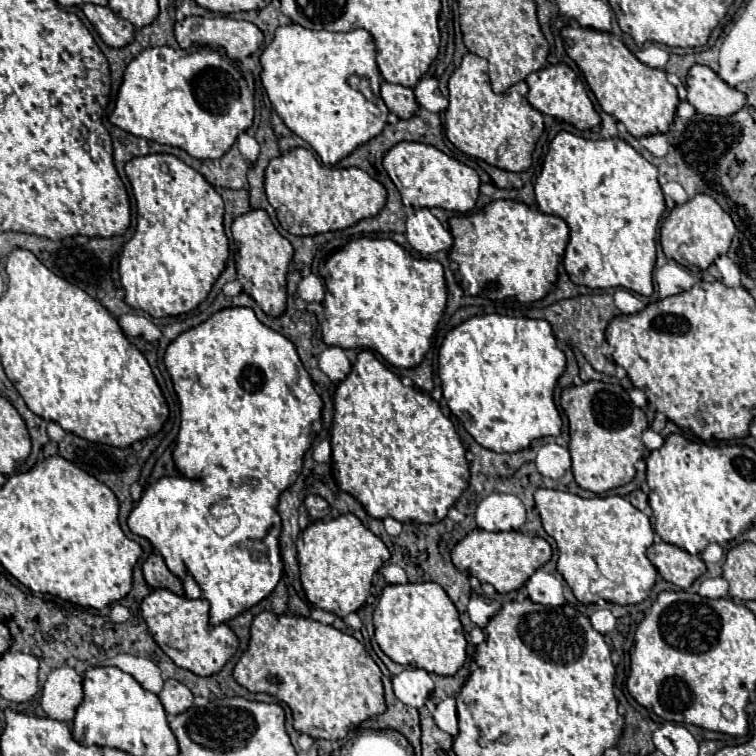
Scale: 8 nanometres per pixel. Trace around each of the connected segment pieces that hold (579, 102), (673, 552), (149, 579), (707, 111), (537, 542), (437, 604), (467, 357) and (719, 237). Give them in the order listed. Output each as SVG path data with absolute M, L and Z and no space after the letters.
M556 64L556 66L546 66L542 70L536 70L526 78L526 84L528 84L528 102L538 112L564 120L578 130L590 130L592 126L600 124L600 114L594 110L594 104L586 94L584 82L566 64Z
M656 540L648 552L646 552L648 560L656 566L658 574L680 586L680 588L688 588L698 576L702 576L706 572L706 564L702 562L702 558L686 554L686 550L678 548L678 546L670 546L662 540Z
M154 552L148 556L148 560L142 564L142 574L150 588L166 588L176 596L184 596L180 580L166 568L164 558L160 554Z
M694 64L686 76L688 102L704 116L732 116L746 104L744 92L728 86L714 70Z
M472 530L466 534L452 550L452 562L458 570L476 576L482 584L488 582L500 594L508 594L520 590L530 574L544 566L552 556L552 548L544 538L528 536L518 530L512 532L486 532L486 530Z
M434 582L386 586L375 606L373 624L378 646L398 664L452 676L466 660L466 638L462 634L458 610L448 594Z
M498 314L474 316L450 330L438 352L438 378L450 412L480 446L492 452L518 452L528 448L532 440L560 436L562 420L552 394L564 368L566 358L556 346L550 324L532 318L510 318Z
M696 194L688 202L676 206L664 218L660 228L660 244L666 258L672 258L684 268L698 272L698 270L706 270L716 256L728 252L734 232L736 232L736 226L728 216L728 212L724 212L712 196Z

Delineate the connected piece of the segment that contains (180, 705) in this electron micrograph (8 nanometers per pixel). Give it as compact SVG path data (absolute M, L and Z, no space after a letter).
M172 678L164 682L164 688L158 694L158 698L160 698L166 714L182 714L192 706L192 700L194 700L192 692L184 684L180 684L178 680L172 680Z

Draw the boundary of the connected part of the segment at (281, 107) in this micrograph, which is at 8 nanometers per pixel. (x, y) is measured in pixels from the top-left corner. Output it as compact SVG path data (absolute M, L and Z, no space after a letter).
M300 24L280 26L274 34L274 40L264 48L260 56L262 64L262 84L266 94L278 112L280 120L302 140L306 140L320 160L326 166L336 164L352 150L378 136L386 126L388 108L380 98L382 76L376 66L374 40L368 30L356 28L350 32L328 32L328 30L310 30Z

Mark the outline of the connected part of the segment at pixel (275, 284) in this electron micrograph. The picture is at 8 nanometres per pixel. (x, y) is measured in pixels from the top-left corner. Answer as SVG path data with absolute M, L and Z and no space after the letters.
M250 210L232 222L232 238L236 244L236 274L244 292L256 300L268 316L282 316L286 310L286 272L292 260L292 244L274 228L264 210Z

